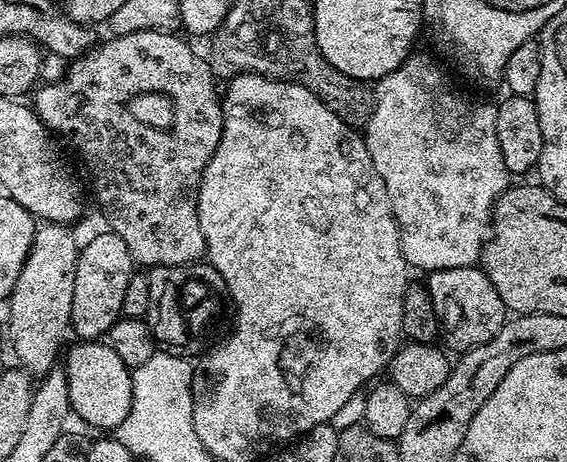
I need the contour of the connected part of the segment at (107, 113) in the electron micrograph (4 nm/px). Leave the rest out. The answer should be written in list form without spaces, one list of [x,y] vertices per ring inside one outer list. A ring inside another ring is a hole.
[[[151,29],[150,31],[134,31],[130,35],[122,35],[121,37],[109,36],[108,41],[101,40],[99,43],[93,45],[87,53],[81,55],[81,57],[73,60],[69,64],[68,69],[65,72],[64,77],[58,79],[57,82],[50,82],[48,84],[41,84],[39,88],[35,90],[34,98],[34,108],[37,115],[40,117],[40,121],[46,126],[53,134],[61,135],[60,133],[65,133],[66,136],[72,140],[72,145],[74,148],[80,152],[80,157],[84,160],[84,165],[88,168],[88,173],[92,176],[92,189],[96,192],[96,201],[100,204],[100,209],[104,212],[104,217],[108,220],[107,228],[111,232],[116,233],[122,239],[122,243],[126,243],[126,247],[130,251],[133,262],[140,267],[151,267],[154,265],[191,265],[193,263],[199,262],[201,258],[205,256],[206,250],[204,247],[204,236],[202,235],[202,223],[198,223],[198,191],[200,190],[200,180],[202,175],[206,171],[206,163],[210,163],[210,159],[214,155],[214,151],[218,147],[218,143],[222,139],[222,127],[224,126],[224,115],[226,112],[225,106],[220,106],[220,97],[216,94],[216,81],[212,78],[212,69],[183,41],[180,37],[175,37],[177,34],[172,31],[165,31],[163,29]]]

